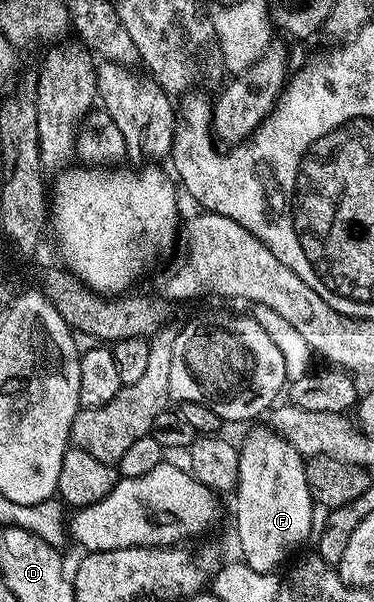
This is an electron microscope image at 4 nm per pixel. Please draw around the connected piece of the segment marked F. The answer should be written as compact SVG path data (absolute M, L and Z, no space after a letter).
M270 429L252 432L243 443L240 443L238 456L240 473L238 486L232 498L234 498L234 523L238 526L238 543L242 546L241 558L254 571L274 573L302 542L311 538L315 502L308 493L306 459L288 440Z

